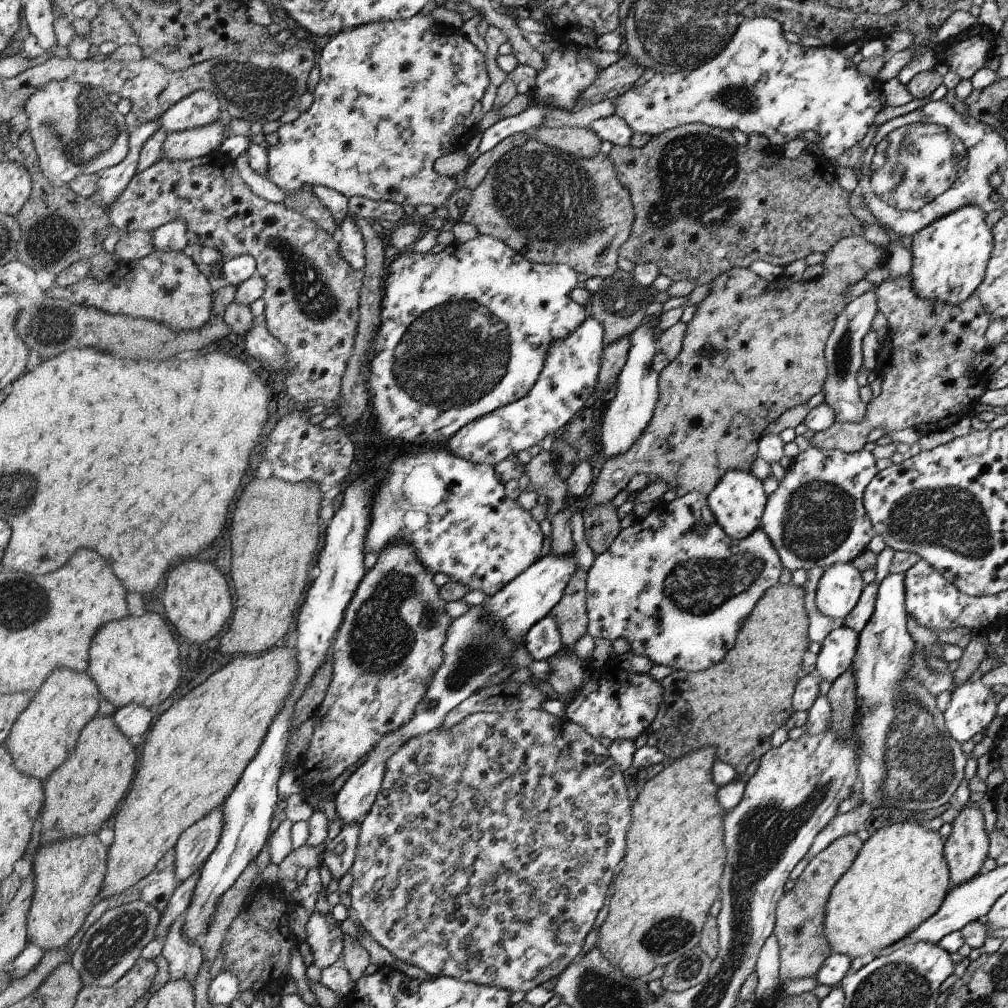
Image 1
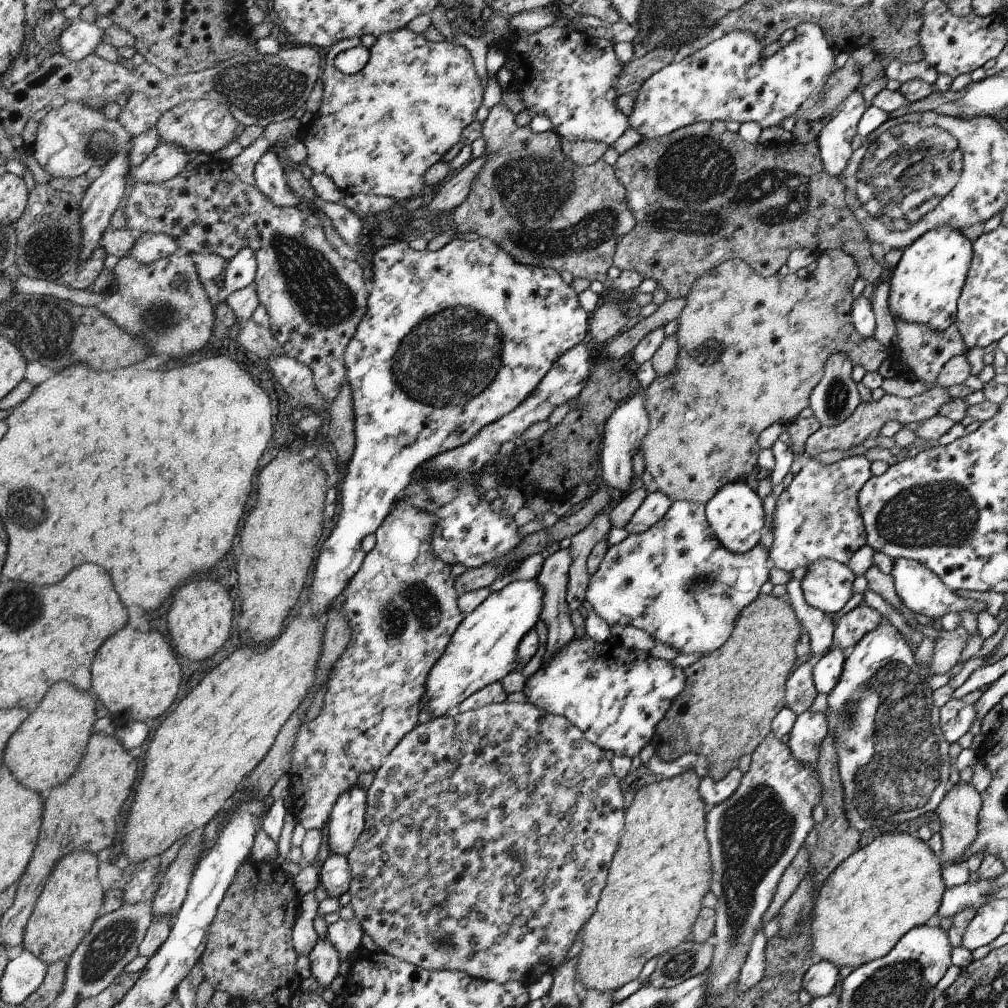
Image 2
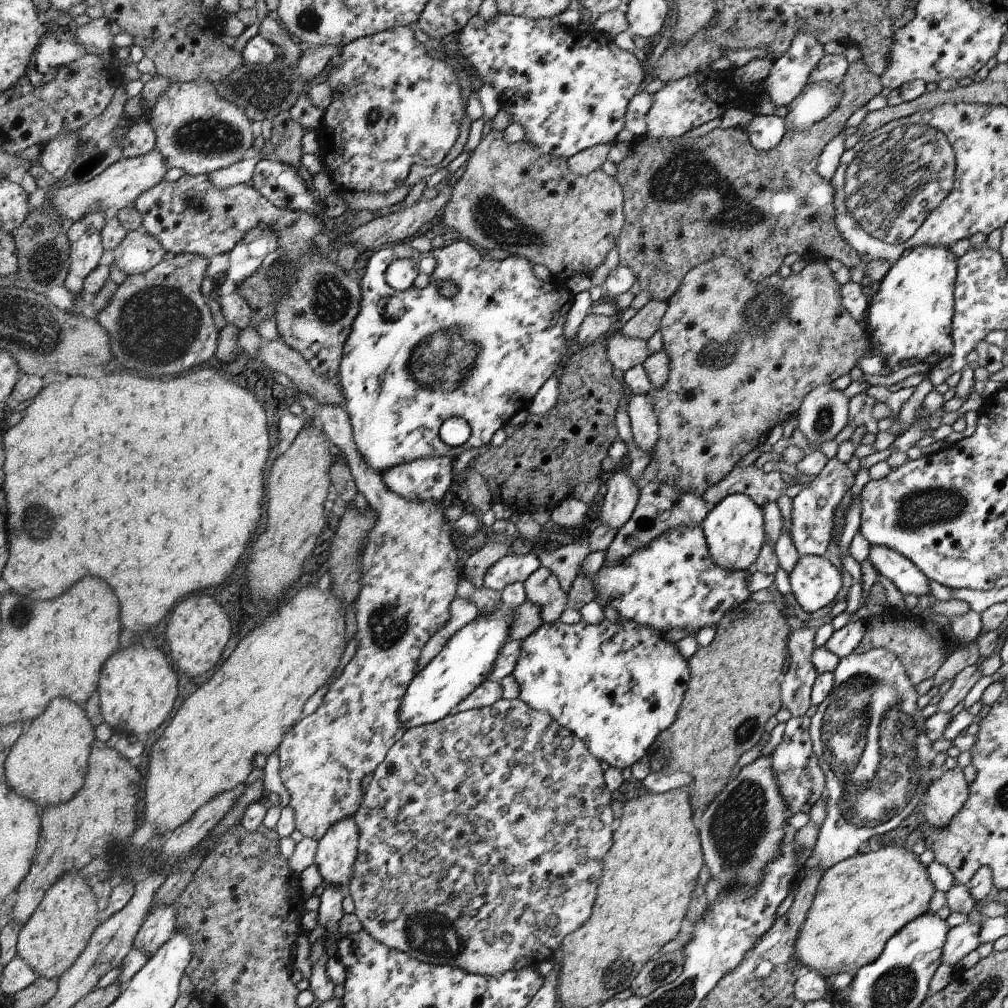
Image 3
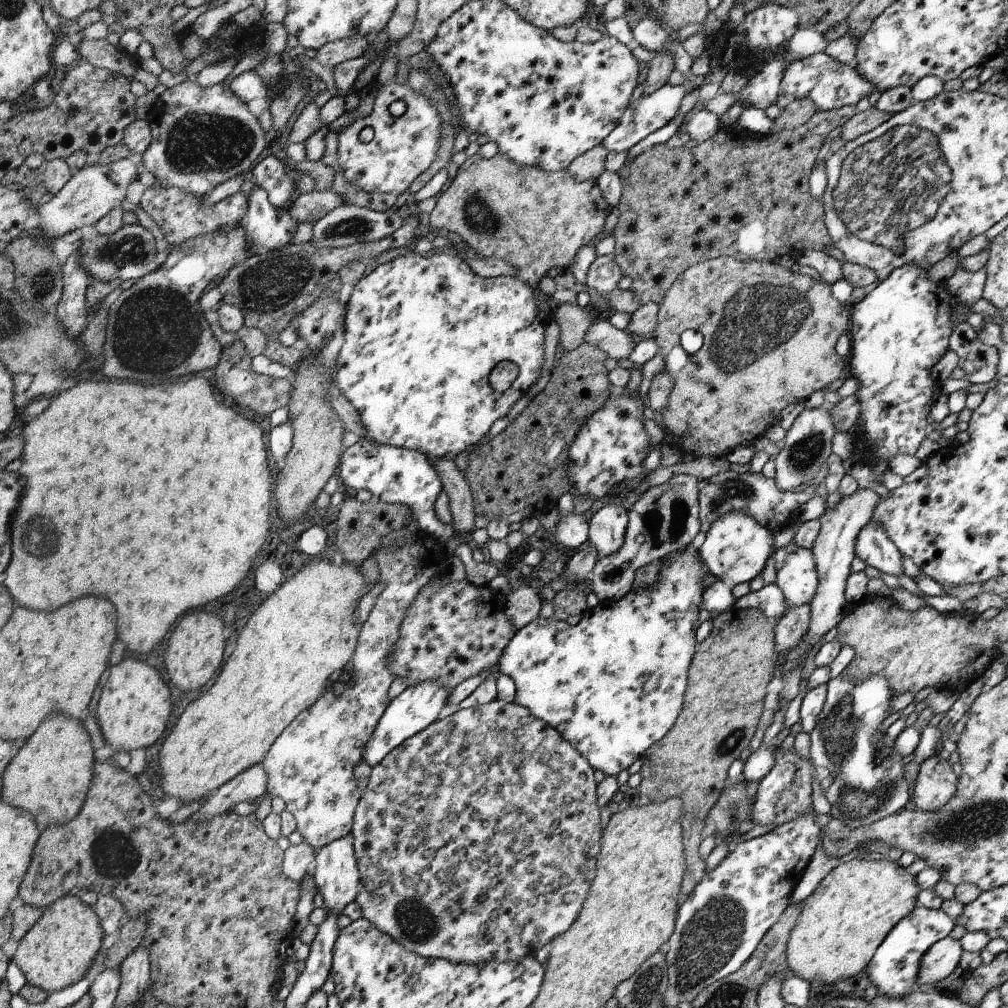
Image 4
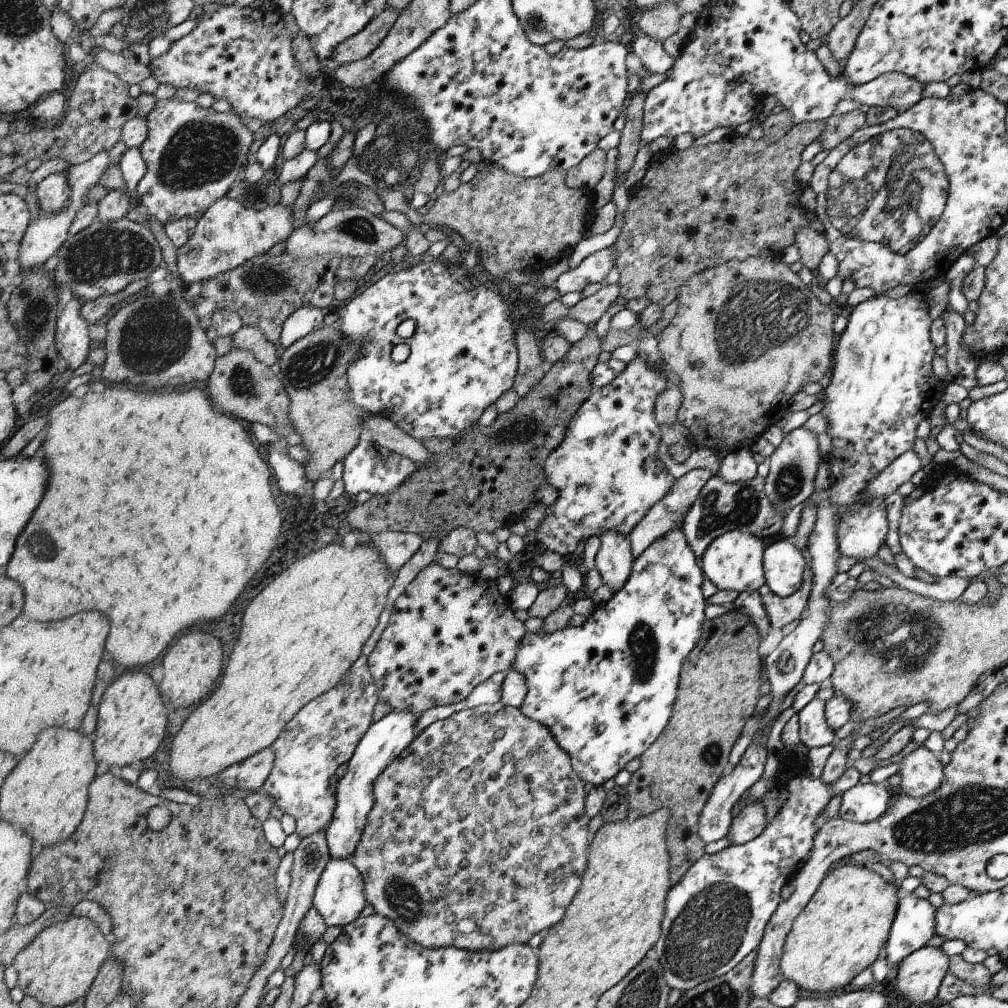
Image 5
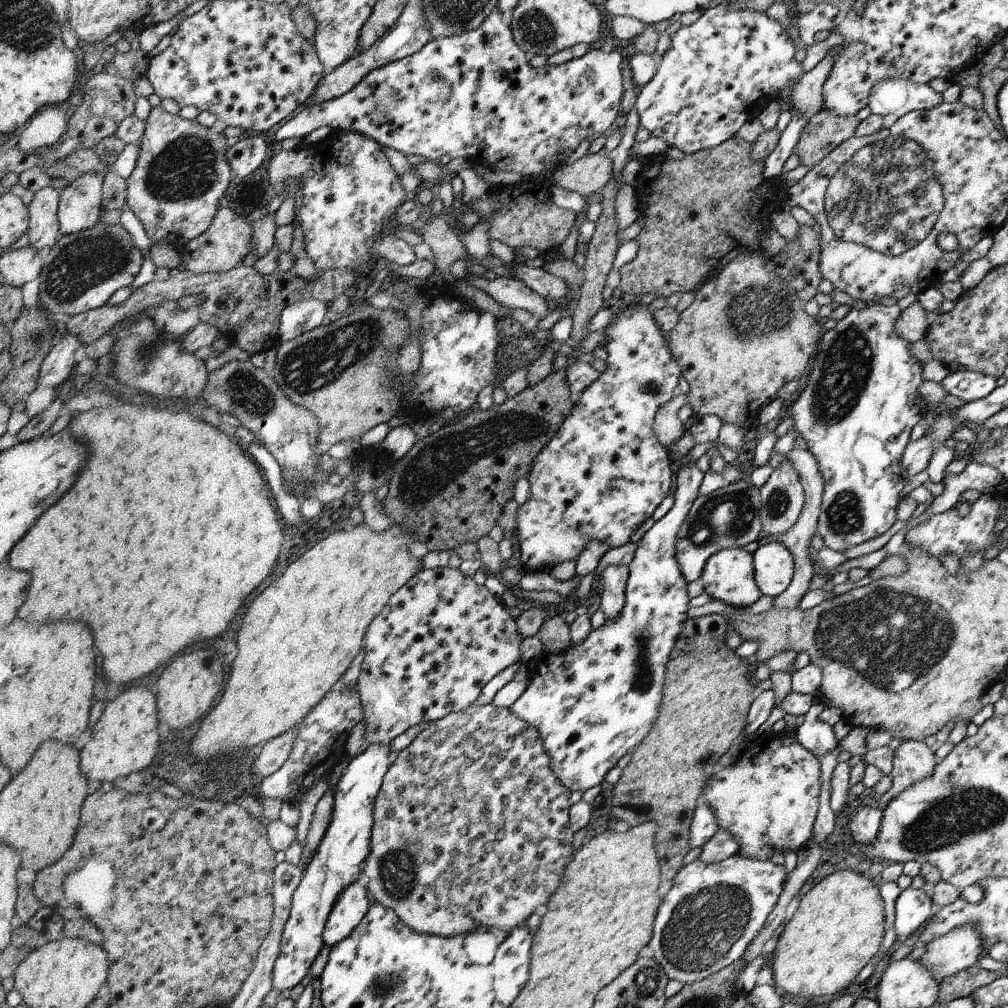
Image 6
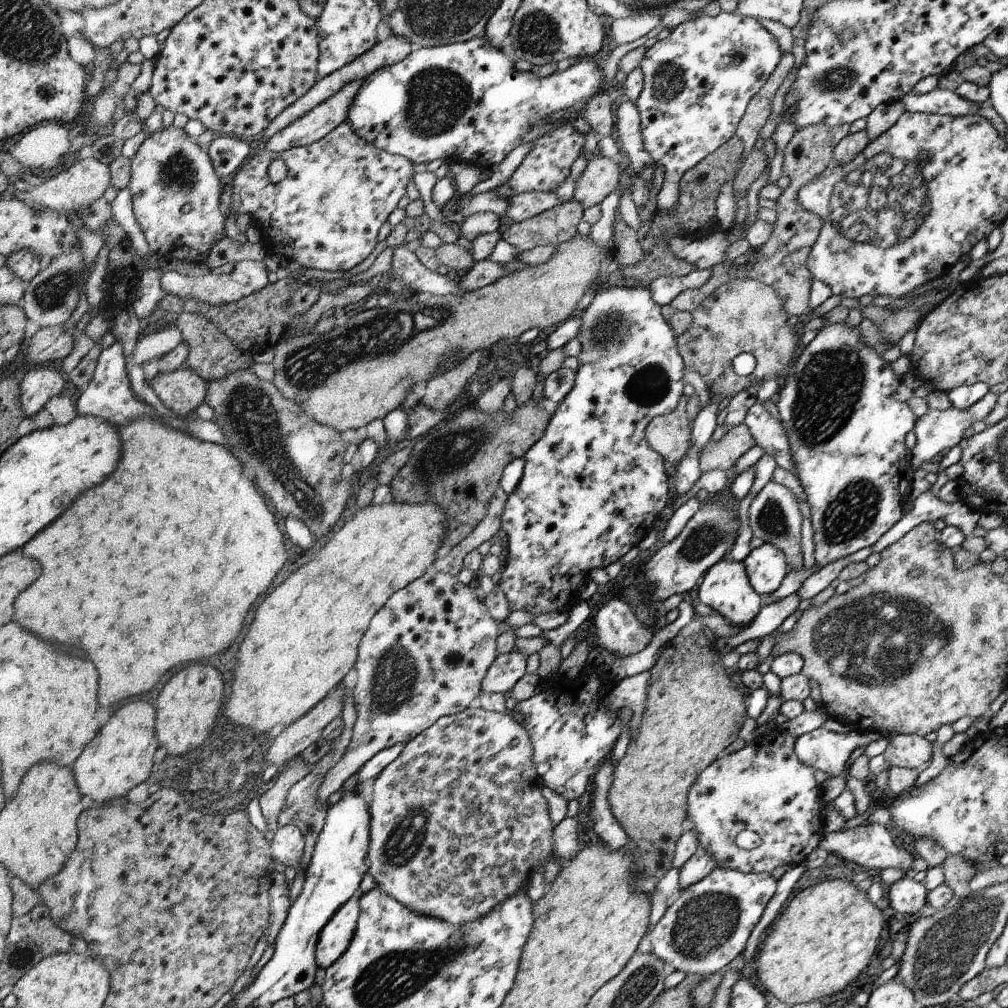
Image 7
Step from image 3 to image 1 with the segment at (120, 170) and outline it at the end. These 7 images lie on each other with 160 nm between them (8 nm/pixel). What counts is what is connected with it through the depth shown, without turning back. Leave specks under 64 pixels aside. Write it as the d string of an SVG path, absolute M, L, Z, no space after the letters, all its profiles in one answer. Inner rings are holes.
M220 121L205 127L196 127L187 131L171 133L164 144L162 158L173 163L205 157L220 150L224 128Z

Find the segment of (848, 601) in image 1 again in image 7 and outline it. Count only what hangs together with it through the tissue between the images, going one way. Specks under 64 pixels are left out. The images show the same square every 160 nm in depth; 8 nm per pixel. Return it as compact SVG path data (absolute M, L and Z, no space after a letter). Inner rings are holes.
M771 543L754 548L743 560L753 589L760 594L776 592L788 574L784 552Z

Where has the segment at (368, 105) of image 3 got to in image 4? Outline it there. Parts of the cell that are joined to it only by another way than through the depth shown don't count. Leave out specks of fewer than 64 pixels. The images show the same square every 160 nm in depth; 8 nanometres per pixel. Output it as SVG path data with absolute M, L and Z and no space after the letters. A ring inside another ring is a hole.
M395 80L384 87L378 85L377 95L373 102L372 113L362 119L356 119L348 128L345 128L339 135L338 156L339 163L344 171L345 179L351 182L356 188L364 192L379 192L388 194L394 192L396 195L408 190L414 179L432 164L437 150L439 149L440 119L438 112L432 104L426 101L424 96L417 96L406 84L395 84ZM394 100L402 100L406 106L405 112L399 117L394 117L388 111L388 106ZM364 128L372 128L372 140L362 142L360 132Z

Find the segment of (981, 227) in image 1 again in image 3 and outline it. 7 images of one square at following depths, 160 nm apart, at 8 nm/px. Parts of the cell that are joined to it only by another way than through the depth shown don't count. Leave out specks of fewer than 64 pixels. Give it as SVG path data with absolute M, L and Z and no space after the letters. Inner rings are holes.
M920 245L913 248L910 252L906 253L898 262L895 262L883 277L883 279L875 284L872 300L868 305L868 310L864 320L864 328L869 332L869 340L872 342L872 350L870 352L873 355L882 356L887 363L887 368L890 371L899 370L900 364L904 360L913 360L915 363L929 362L929 358L934 354L940 358L940 360L950 357L953 352L953 318L956 316L956 282L957 282L957 270L958 260L954 258L954 254L950 252L950 248L946 247L929 247L928 245Z

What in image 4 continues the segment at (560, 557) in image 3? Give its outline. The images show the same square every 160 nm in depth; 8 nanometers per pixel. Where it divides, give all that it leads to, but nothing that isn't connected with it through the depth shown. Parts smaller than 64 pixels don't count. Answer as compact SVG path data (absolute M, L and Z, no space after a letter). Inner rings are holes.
M521 585L514 592L506 594L505 611L514 623L515 629L521 629L537 619L541 604L552 601L556 593L547 585L542 585L539 590L532 586Z

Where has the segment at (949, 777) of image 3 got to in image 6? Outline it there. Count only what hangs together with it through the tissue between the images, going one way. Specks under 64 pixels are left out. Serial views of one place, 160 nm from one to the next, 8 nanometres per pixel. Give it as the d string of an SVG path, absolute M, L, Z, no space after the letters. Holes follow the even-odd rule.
M908 739L903 741L893 752L892 786L878 802L878 809L883 811L892 797L908 789L918 781L932 777L936 766L932 750L924 741Z

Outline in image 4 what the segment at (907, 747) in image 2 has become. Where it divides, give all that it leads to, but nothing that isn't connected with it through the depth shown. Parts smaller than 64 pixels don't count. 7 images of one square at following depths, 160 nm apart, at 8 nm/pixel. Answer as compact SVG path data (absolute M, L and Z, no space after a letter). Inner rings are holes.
M840 674L827 682L827 697L824 706L818 714L816 727L809 734L811 740L810 754L814 766L823 765L836 773L836 778L824 791L828 802L831 804L831 816L853 829L865 827L889 814L902 810L906 806L910 806L910 786L908 786L906 776L902 771L902 767L905 765L905 763L901 763L903 757L892 750L890 758L884 759L879 765L872 764L876 743L885 734L885 732L878 732L878 726L889 716L888 704L892 698L887 680L884 677L876 675L859 685L855 685L851 679Z

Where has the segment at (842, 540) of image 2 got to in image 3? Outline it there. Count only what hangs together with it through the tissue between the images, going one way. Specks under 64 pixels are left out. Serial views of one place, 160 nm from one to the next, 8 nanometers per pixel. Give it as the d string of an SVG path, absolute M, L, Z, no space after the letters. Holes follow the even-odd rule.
M833 457L827 462L815 480L805 484L804 487L806 488L801 490L801 492L793 498L792 504L794 510L792 512L793 526L791 531L791 539L800 555L806 555L808 557L810 555L823 555L824 552L826 552L826 548L828 548L829 542L832 540L832 516L834 516L834 509L838 506L838 504L840 504L842 498L844 498L846 490L851 488L853 485L855 475L856 472L853 473L850 471L847 464L842 464L840 460Z

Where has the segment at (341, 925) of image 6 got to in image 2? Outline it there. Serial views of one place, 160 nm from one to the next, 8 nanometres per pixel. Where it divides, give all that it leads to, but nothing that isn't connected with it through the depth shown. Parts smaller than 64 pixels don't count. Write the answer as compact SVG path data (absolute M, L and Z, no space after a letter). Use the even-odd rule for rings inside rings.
M359 784L349 792L341 794L340 800L333 806L332 816L328 822L330 855L346 857L365 830L368 791L364 792L363 786L364 784Z

